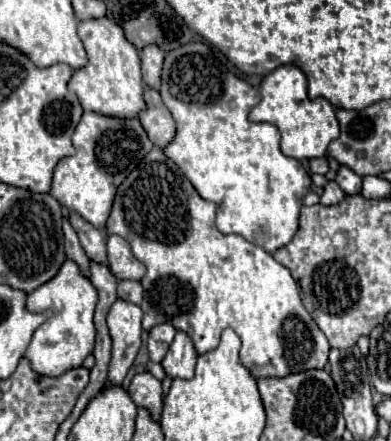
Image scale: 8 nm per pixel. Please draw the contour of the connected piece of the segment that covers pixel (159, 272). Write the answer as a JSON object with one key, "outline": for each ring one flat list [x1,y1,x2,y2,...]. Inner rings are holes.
{"outline":[[154,147,144,159,142,167,132,171,126,181,118,187,110,219,106,223,108,233,124,237,140,263,146,267,142,279,144,287,144,327,146,331,158,323,170,323,176,331,186,331,190,335,198,355,218,347,224,329,234,329,242,341,240,363,248,369,254,379,292,375,294,371,324,369,328,361,330,343,318,325,304,309,300,299,300,287,292,279,290,271,276,263,274,257,248,243,240,235,222,235,216,229,216,205,204,201,192,183,184,177,178,165,164,155,162,149]]}

